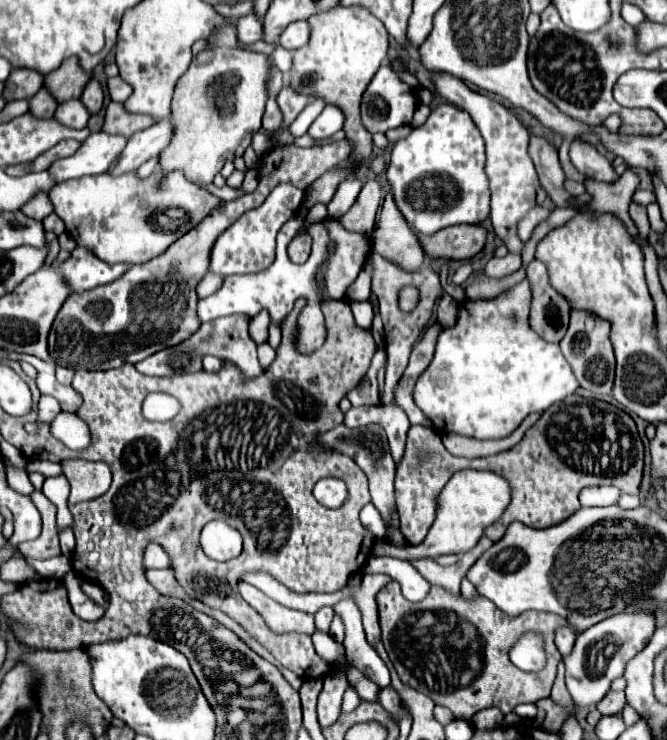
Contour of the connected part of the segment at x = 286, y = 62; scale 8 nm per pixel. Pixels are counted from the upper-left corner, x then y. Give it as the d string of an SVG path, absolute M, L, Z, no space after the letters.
M277 47L277 51L273 53L273 63L279 67L279 71L283 75L287 75L291 71L291 67L293 67L293 57L283 47Z

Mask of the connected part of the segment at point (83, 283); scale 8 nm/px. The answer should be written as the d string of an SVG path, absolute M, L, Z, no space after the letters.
M77 247L71 251L71 257L59 265L63 277L71 285L73 291L87 291L99 285L107 285L117 281L121 275L127 273L127 263L109 265L95 257L87 247Z

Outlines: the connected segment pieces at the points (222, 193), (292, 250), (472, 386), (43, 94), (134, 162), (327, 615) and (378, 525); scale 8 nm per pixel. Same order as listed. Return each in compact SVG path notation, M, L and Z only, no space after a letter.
M209 183L209 185L205 185L205 189L207 189L209 193L213 193L215 197L219 197L219 199L223 199L223 201L231 201L231 199L235 199L235 197L239 197L239 195L243 195L243 193L239 193L237 189L231 189L231 187L215 187L213 183Z
M297 235L289 243L289 259L293 263L305 263L311 251L311 237L309 235Z
M523 279L515 287L493 299L473 299L459 305L457 323L439 333L435 357L419 377L413 399L431 419L439 433L459 433L475 439L499 439L513 433L529 413L543 413L553 403L573 395L579 387L569 363L563 359L559 345L547 343L535 335L527 323L531 307L531 283Z
M43 87L35 97L29 99L31 101L31 113L35 117L43 117L43 119L49 119L55 115L55 109L57 109L57 99L51 95L51 91L47 91L47 87Z
M163 119L149 129L137 131L129 141L127 147L123 149L123 155L119 155L115 167L111 167L111 175L121 175L127 171L139 169L147 159L159 157L163 153L163 147L171 143L173 137L173 123L171 119Z
M331 607L319 609L319 611L315 613L315 627L321 629L321 631L329 631L331 619L333 619L333 609L331 609Z
M373 503L365 505L359 515L361 515L361 525L363 525L365 529L369 529L375 537L383 537L383 535L385 535L385 523L383 523L383 519L381 519L381 515L379 515L379 511L375 509Z

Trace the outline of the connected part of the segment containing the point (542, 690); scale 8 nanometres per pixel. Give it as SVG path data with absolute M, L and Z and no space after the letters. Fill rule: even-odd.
M397 581L387 583L383 591L379 591L379 613L381 613L383 643L387 645L385 649L403 683L415 687L417 691L423 691L425 695L431 695L435 705L451 709L455 719L467 720L485 707L499 707L501 711L513 711L519 703L537 703L539 699L549 697L551 685L557 675L557 665L561 661L561 655L553 641L555 631L561 627L571 627L567 619L553 613L525 611L519 617L509 617L503 615L503 611L499 611L489 599L483 599L479 595L475 599L465 599L463 595L451 595L447 589L439 585L431 585L423 601L411 603L403 597L401 585ZM523 631L543 631L547 637L547 667L541 673L525 673L509 661L507 653L511 649L511 643L515 643L515 639Z

